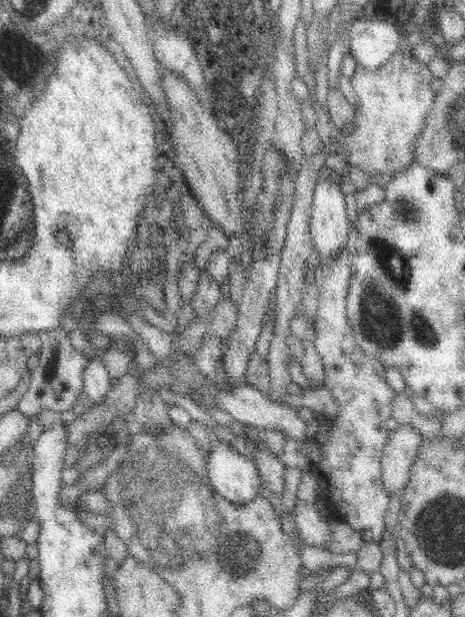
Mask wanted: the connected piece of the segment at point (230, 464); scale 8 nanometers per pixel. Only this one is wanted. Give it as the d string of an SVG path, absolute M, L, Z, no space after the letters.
M232 440L214 441L208 451L207 468L209 484L213 490L234 504L246 504L258 496L259 473L255 462L248 460L240 451L239 446Z

